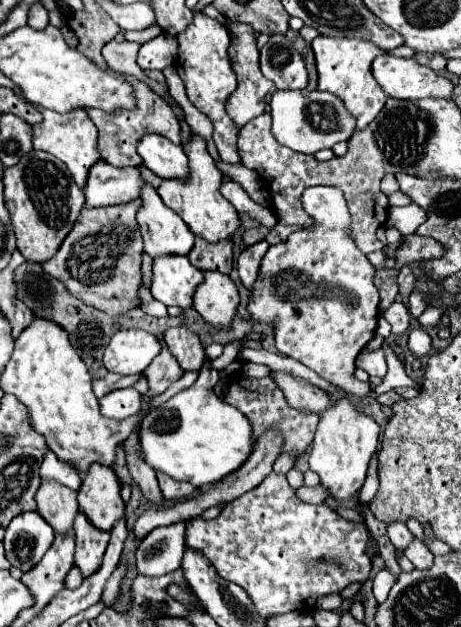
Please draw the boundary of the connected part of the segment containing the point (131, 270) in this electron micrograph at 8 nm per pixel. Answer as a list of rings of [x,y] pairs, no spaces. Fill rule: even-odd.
[[[142,201],[112,207],[84,207],[74,229],[64,239],[60,253],[44,263],[44,271],[62,281],[70,295],[80,299],[88,307],[108,313],[110,317],[122,317],[130,309],[140,307],[138,289],[142,285],[142,253],[144,243],[136,213]]]

